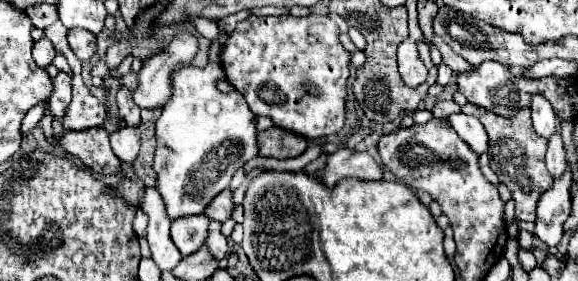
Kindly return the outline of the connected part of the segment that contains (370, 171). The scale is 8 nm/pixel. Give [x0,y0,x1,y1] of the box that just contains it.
[319,149,383,185]

